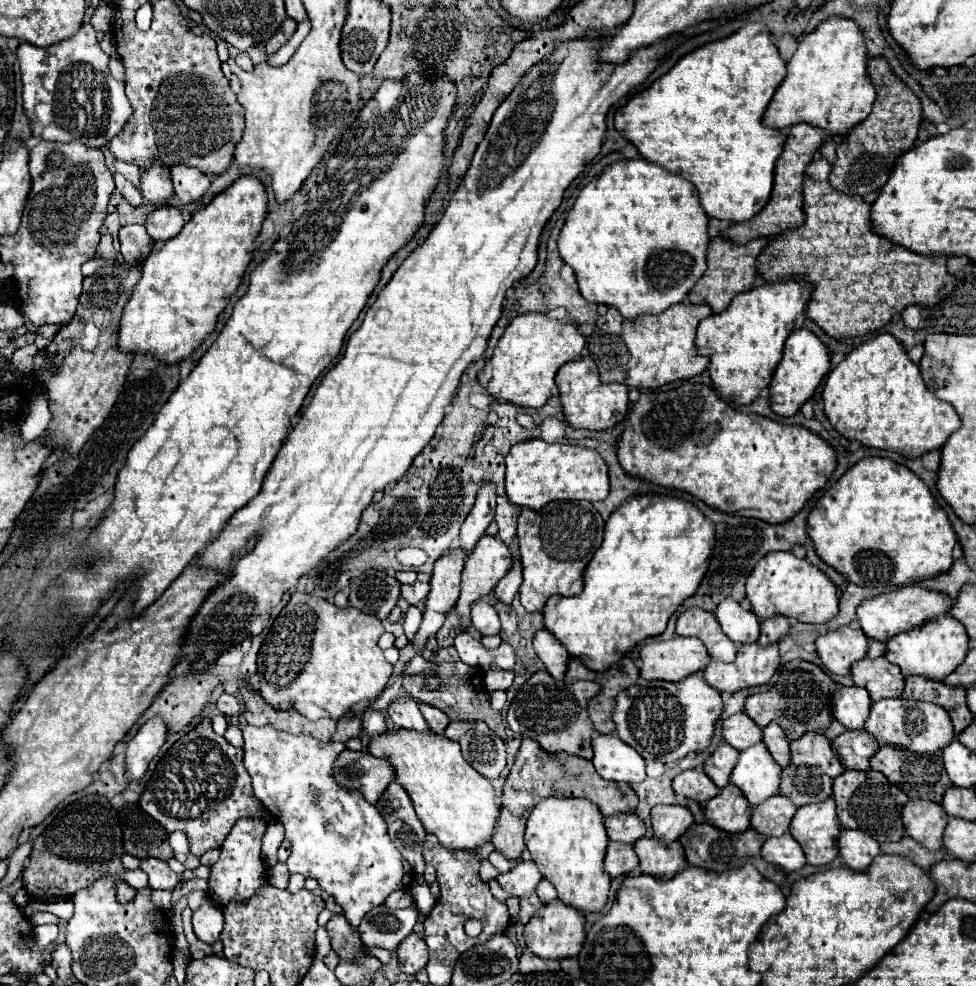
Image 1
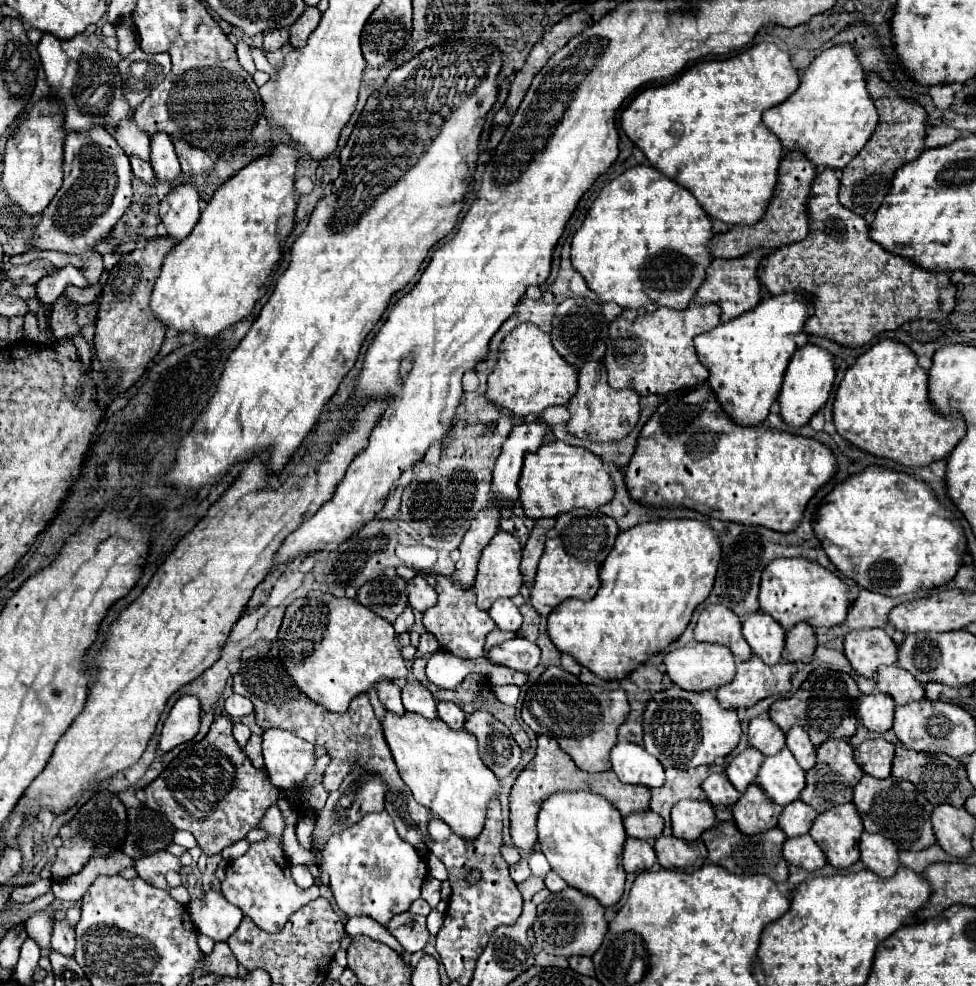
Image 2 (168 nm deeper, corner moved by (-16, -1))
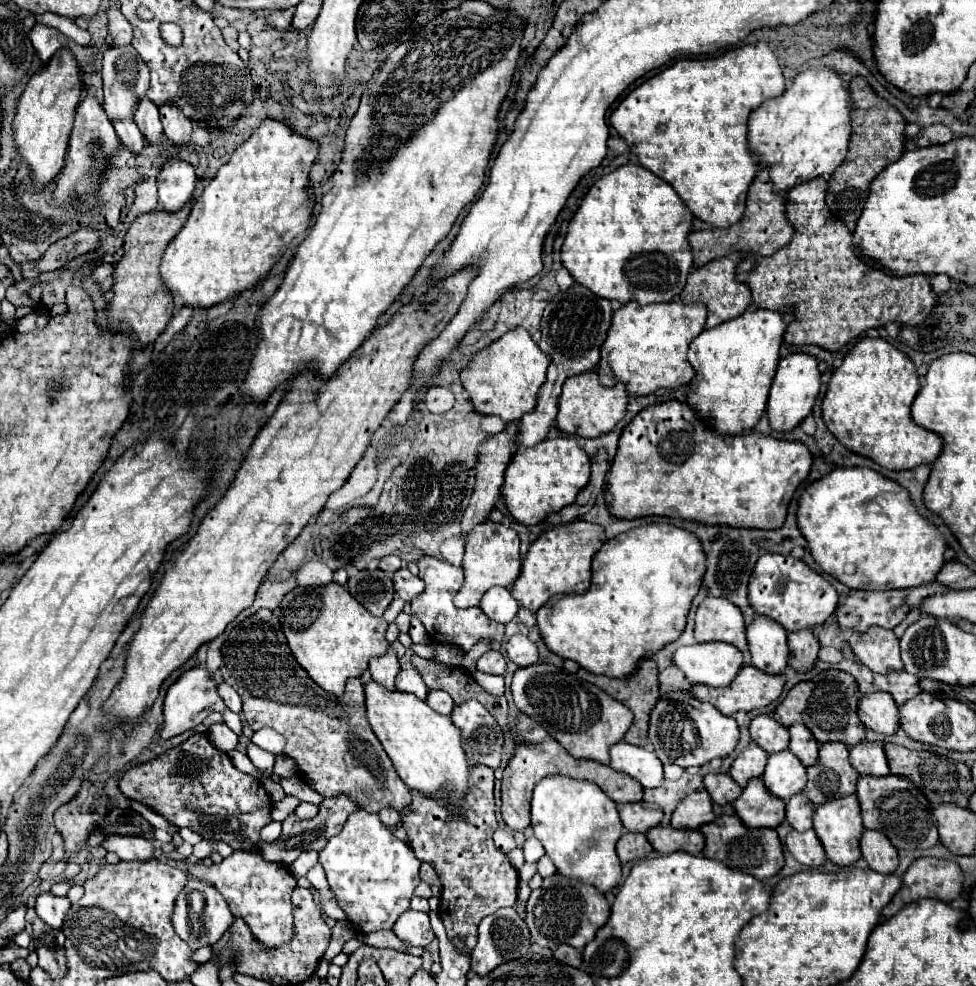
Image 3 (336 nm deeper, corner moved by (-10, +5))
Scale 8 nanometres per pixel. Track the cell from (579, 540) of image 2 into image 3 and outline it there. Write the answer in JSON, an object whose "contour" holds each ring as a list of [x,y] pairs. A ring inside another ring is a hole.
{"contour":[[[574,521],[544,531],[528,549],[520,577],[512,583],[512,597],[526,609],[538,611],[552,595],[560,593],[586,593],[590,587],[590,561],[604,545],[604,529],[594,523]]]}

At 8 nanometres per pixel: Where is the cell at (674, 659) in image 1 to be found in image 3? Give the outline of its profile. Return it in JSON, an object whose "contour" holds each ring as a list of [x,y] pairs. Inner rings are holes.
{"contour":[[[696,643],[680,647],[674,653],[674,663],[690,683],[726,687],[742,669],[744,655],[730,643]]]}

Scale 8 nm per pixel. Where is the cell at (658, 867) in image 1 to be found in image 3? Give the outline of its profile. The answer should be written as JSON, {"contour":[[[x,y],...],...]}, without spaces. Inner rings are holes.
{"contour":[[[656,825],[646,833],[648,841],[652,843],[656,853],[674,853],[674,851],[686,851],[690,855],[702,855],[704,849],[704,837],[700,831],[686,831],[686,829],[674,829],[674,827],[662,827]]]}

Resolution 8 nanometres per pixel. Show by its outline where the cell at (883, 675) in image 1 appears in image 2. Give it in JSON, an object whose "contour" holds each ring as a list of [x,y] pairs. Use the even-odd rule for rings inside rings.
{"contour":[[[882,665],[876,673],[876,689],[890,695],[896,705],[920,701],[924,697],[924,685],[898,665]]]}

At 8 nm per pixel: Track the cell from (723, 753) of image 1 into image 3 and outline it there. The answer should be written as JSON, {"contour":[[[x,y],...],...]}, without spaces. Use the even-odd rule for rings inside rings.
{"contour":[[[754,745],[754,747],[748,747],[744,749],[736,761],[732,763],[730,767],[730,777],[740,785],[740,787],[746,787],[746,783],[752,779],[752,777],[760,777],[764,773],[764,767],[766,767],[766,761],[768,761],[768,753]]]}

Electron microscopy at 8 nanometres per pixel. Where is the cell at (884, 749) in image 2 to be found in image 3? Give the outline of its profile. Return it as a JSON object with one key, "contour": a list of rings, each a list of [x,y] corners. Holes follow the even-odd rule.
{"contour":[[[862,741],[854,747],[850,747],[850,763],[860,775],[888,775],[888,763],[882,749],[882,743],[870,743]]]}

